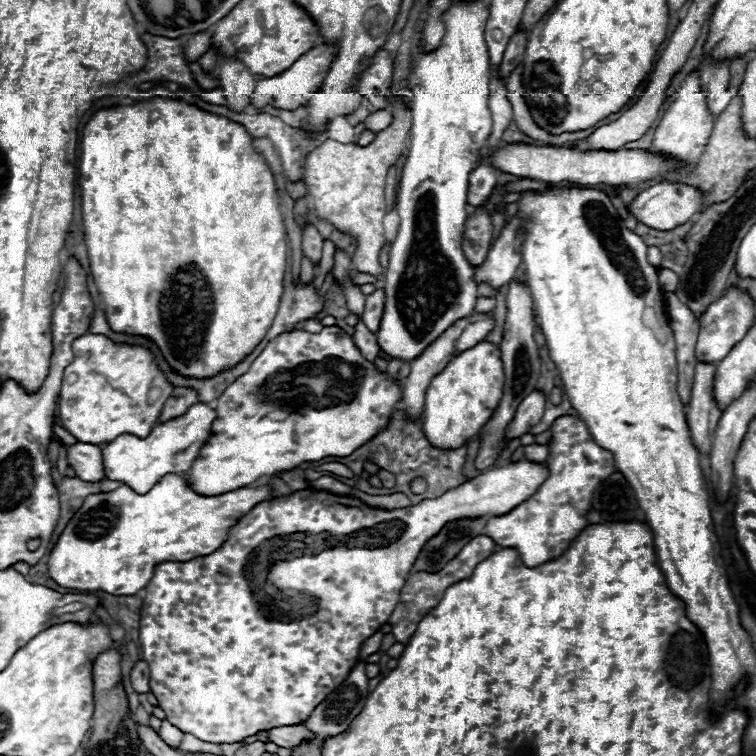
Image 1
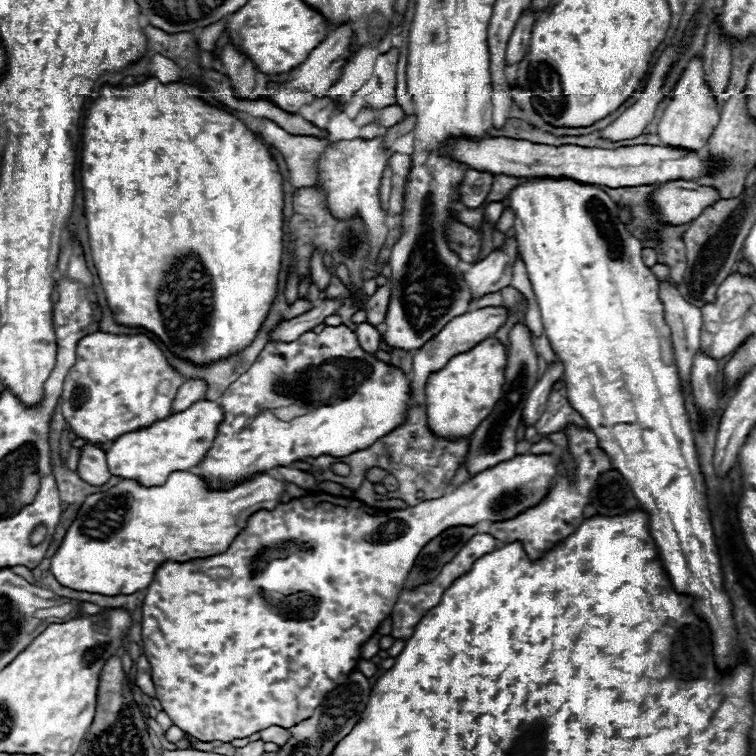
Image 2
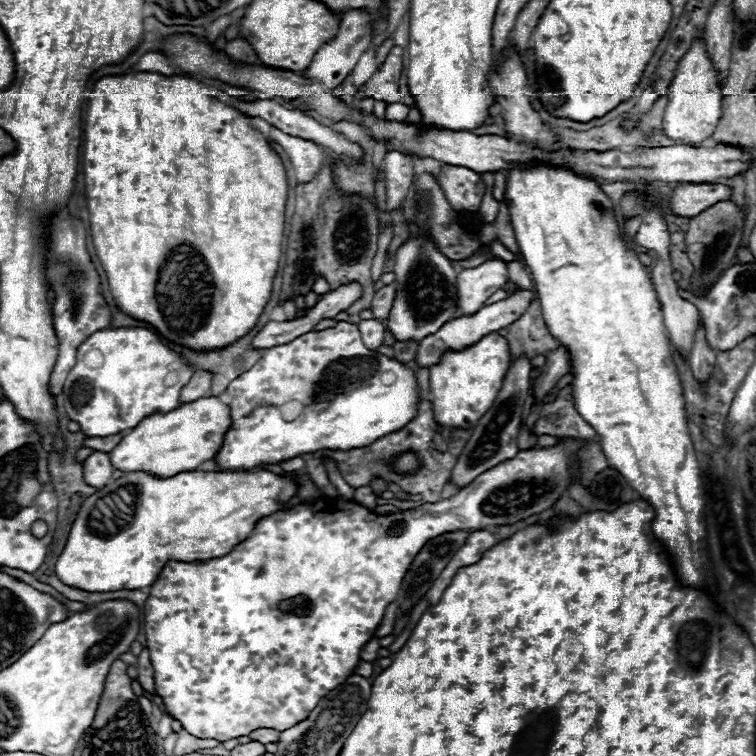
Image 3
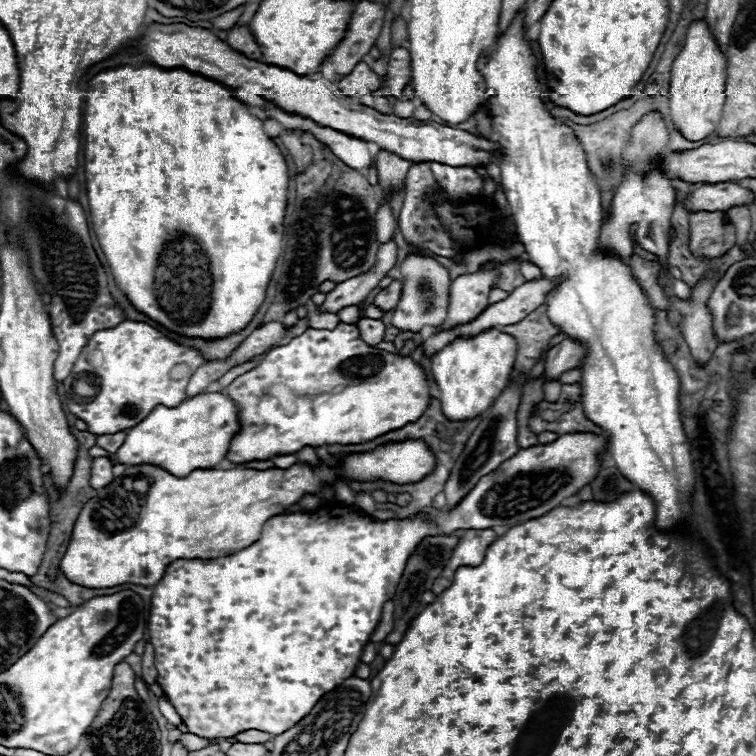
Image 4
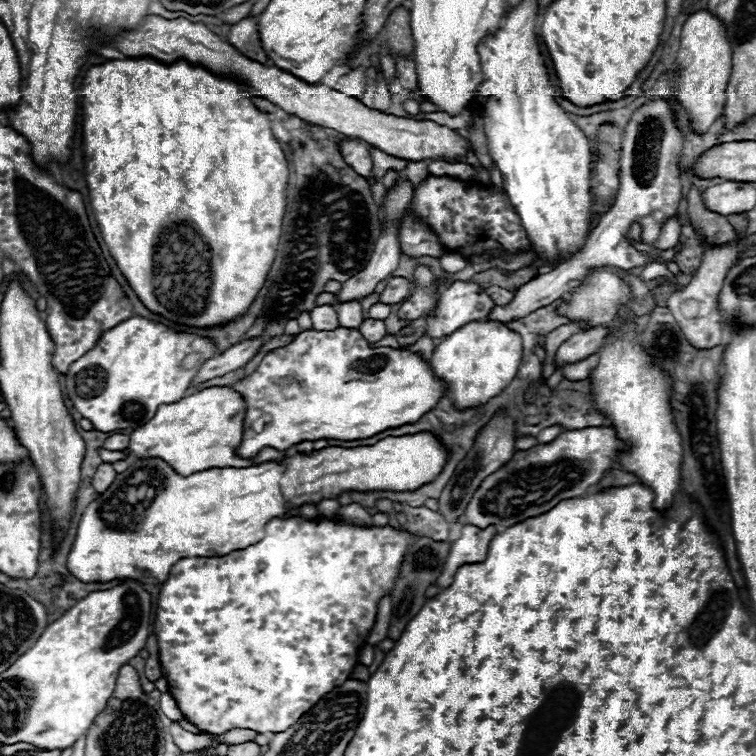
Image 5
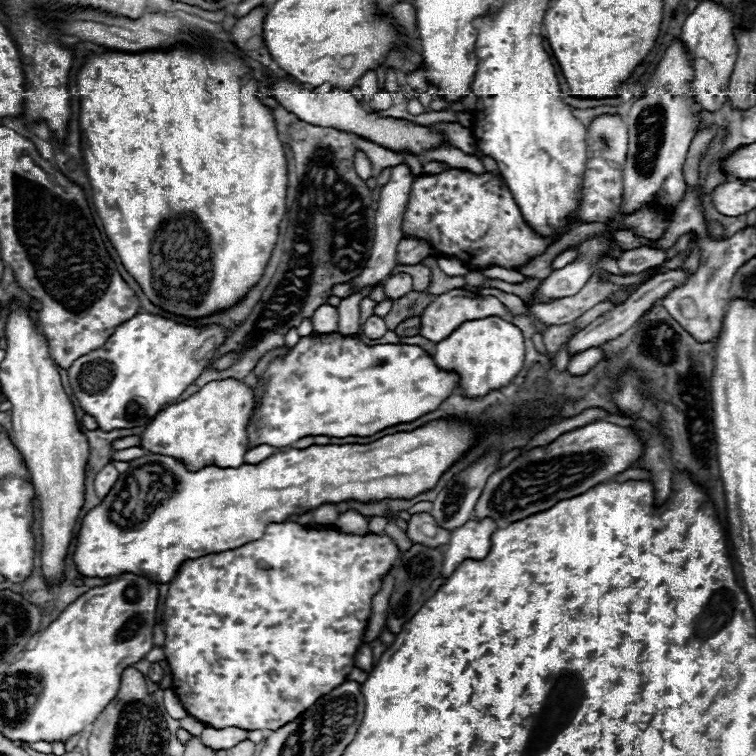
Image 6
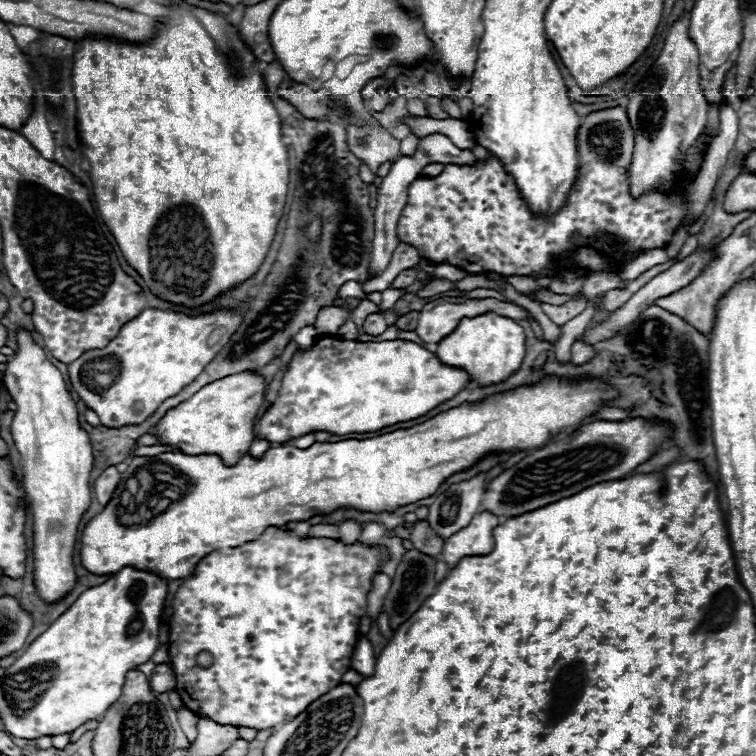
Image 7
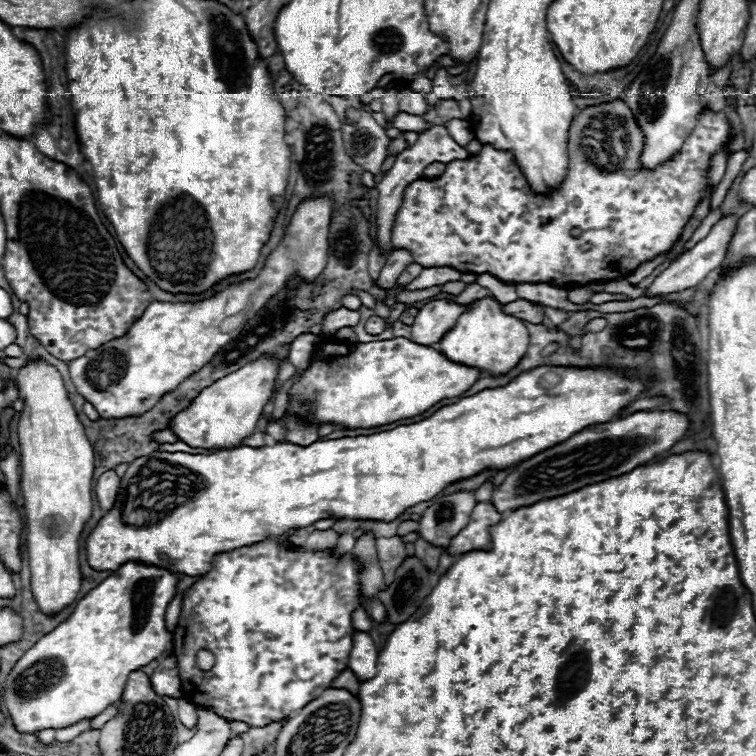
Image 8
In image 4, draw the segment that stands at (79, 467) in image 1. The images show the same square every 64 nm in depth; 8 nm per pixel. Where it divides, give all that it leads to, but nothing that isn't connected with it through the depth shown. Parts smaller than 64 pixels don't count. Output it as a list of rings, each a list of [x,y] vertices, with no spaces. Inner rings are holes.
[[[104,456],[94,458],[92,468],[90,468],[90,486],[94,486],[96,490],[102,486],[108,486],[114,480],[112,466],[114,462],[110,458],[104,458]]]

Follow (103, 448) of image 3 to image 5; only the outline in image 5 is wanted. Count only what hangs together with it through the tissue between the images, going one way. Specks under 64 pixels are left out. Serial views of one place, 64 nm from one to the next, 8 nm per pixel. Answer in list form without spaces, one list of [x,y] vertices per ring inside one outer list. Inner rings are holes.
[[[112,434],[106,438],[104,448],[106,450],[124,450],[126,444],[128,444],[128,434]]]

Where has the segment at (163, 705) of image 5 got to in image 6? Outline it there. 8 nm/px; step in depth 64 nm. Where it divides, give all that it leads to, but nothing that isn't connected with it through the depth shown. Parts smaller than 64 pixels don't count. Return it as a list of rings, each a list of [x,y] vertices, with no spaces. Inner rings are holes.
[[[170,688],[164,690],[164,708],[166,708],[166,712],[168,712],[172,718],[176,718],[176,720],[188,716],[186,710],[184,710],[184,706],[180,704],[180,700],[176,698],[176,694],[174,694]]]

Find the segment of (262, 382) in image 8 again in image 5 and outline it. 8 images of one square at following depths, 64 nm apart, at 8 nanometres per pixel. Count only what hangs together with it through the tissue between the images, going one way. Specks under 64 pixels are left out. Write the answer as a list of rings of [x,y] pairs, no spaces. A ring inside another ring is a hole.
[[[230,386],[204,388],[192,396],[182,398],[176,404],[158,406],[156,414],[146,424],[142,424],[140,428],[136,428],[130,434],[130,442],[124,448],[126,458],[134,458],[134,460],[138,460],[138,458],[162,458],[166,464],[170,464],[182,476],[190,476],[192,472],[208,470],[208,468],[246,468],[255,465],[249,459],[238,458],[234,452],[238,442],[242,440],[244,414],[246,414],[246,404],[240,398],[240,394],[234,392]]]

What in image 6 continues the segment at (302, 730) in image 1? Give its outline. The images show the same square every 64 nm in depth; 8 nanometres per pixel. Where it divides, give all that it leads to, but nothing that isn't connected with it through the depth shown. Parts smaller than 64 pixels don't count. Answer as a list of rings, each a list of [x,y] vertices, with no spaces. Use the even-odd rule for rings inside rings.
[[[204,726],[200,740],[202,740],[204,746],[210,746],[214,750],[230,748],[230,746],[236,746],[238,742],[242,742],[242,740],[248,740],[248,730],[234,728],[234,726],[232,728],[224,728],[224,730],[214,730],[214,728]]]

